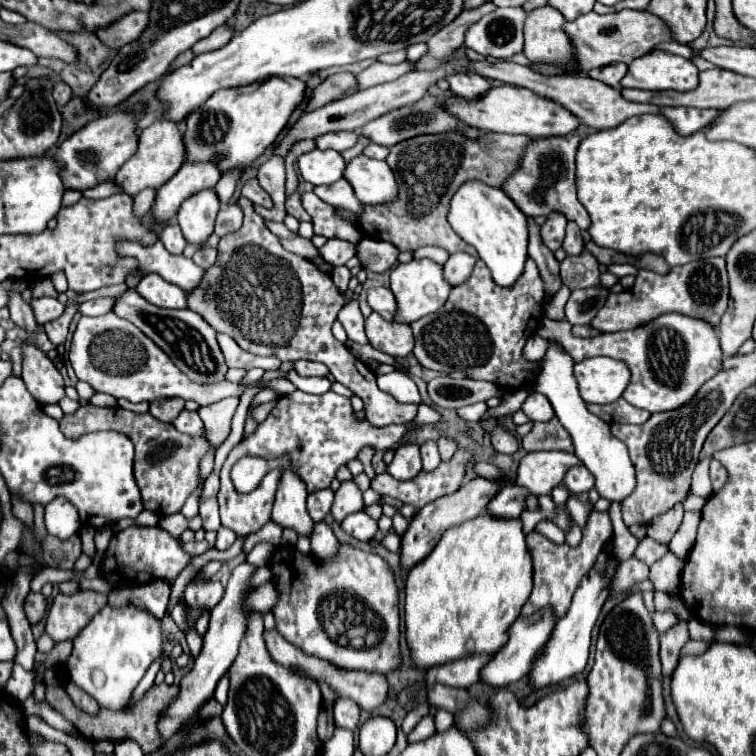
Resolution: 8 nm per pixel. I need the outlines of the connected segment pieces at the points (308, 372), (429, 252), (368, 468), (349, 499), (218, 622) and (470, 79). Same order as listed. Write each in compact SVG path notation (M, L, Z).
M296 361L294 369L302 377L326 377L328 375L328 367L322 363L314 363L314 361Z
M436 246L421 247L413 253L414 259L429 258L436 261L436 263L442 263L442 265L448 261L448 257L450 257L450 253L446 249L440 249L440 247Z
M370 447L363 448L361 452L358 455L358 459L361 461L361 463L364 466L364 472L367 474L369 477L370 481L374 479L375 477L375 472L373 470L371 460L375 454L375 450Z
M342 481L340 489L336 491L336 499L332 505L332 515L336 521L342 521L346 515L362 511L364 509L364 499L362 499L362 491L358 489L358 485L352 481Z
M248 563L238 565L232 571L232 577L226 585L220 605L216 605L216 609L210 611L210 625L208 625L206 635L202 637L202 641L204 641L202 651L194 659L194 667L182 677L178 695L168 703L168 709L164 709L164 713L160 717L158 729L160 729L162 739L170 739L184 723L188 723L198 713L198 709L214 695L214 689L216 689L220 677L230 669L232 661L236 659L240 639L244 637L244 631L246 631L246 615L248 615L248 611L242 611L240 607L242 607L242 599L244 599L244 587L246 587L252 571L254 571L254 567Z
M450 73L446 77L446 81L448 81L450 91L454 95L460 95L460 97L466 97L466 99L476 99L492 87L488 83L488 79L480 77L478 73Z

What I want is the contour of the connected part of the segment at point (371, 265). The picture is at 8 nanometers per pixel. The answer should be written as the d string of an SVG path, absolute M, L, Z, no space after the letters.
M362 239L356 245L356 255L362 261L364 267L376 271L376 273L384 273L388 269L392 269L398 261L398 249L386 241L378 241L378 239Z

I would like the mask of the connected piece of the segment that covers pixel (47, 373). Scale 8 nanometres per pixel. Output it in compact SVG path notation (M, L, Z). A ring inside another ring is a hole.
M24 347L22 381L40 405L56 405L64 393L64 379L56 365L36 347Z

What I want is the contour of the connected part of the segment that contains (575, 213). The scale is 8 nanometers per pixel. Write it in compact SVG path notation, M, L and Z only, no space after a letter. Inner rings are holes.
M566 135L566 137L548 137L540 139L528 145L528 151L522 159L522 165L518 171L514 171L508 181L502 185L502 189L508 193L508 197L518 205L518 209L524 215L548 215L550 211L562 211L566 219L576 221L580 229L588 229L588 211L580 205L580 199L576 197L576 149L580 145L578 135Z

